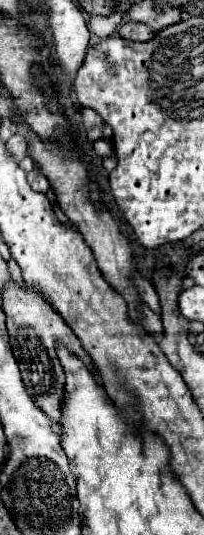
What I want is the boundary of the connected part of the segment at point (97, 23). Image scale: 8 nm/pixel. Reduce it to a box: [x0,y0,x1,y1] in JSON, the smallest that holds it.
[88,16,116,36]

